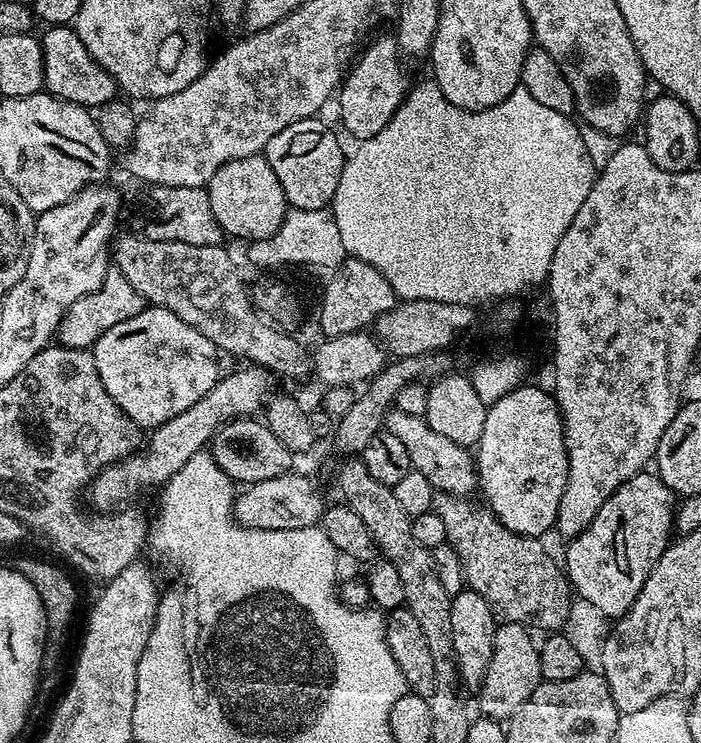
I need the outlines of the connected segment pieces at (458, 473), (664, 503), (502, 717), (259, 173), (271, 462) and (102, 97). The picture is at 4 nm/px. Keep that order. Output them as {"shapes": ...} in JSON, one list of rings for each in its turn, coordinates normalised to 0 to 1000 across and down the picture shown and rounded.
{"shapes":[[[[559,552],[548,565],[548,576],[562,584],[562,590],[569,590],[573,600],[579,600],[588,634],[608,638],[623,664],[641,662],[645,668],[668,668],[673,661],[680,661],[682,637],[675,610],[653,595],[642,595],[642,590],[635,590],[632,584],[623,584],[605,561]]],[[[924,633],[912,635],[909,641],[899,642],[892,651],[882,654],[882,659],[876,659],[876,665],[870,665],[870,670],[859,676],[859,686],[847,692],[847,703],[842,703],[836,713],[809,728],[810,744],[806,746],[803,758],[807,760],[807,774],[820,801],[842,810],[843,816],[850,816],[869,832],[883,832],[899,821],[927,767],[939,756],[939,751],[944,751],[960,725],[964,680],[961,664],[943,649],[940,641]]],[[[712,838],[706,851],[705,880],[683,927],[686,958],[695,968],[720,970],[735,962],[738,954],[753,942],[772,918],[769,871],[746,840]]],[[[374,207],[311,223],[305,240],[300,240],[294,252],[300,283],[305,283],[305,293],[311,293],[311,304],[317,304],[321,319],[330,322],[332,318],[337,323],[358,326],[385,320],[404,303],[405,291],[414,281],[402,245],[397,245],[397,234],[385,229],[385,218]]],[[[341,563],[314,573],[300,596],[300,607],[322,639],[332,649],[344,646],[348,654],[408,641],[419,630],[419,611],[391,590],[381,569],[371,563]]],[[[76,32],[61,39],[63,48],[56,50],[63,90],[63,118],[70,129],[81,129],[101,140],[123,147],[134,147],[151,137],[167,133],[168,120],[163,105],[128,78],[128,67],[117,62],[107,36],[94,32]]]]}

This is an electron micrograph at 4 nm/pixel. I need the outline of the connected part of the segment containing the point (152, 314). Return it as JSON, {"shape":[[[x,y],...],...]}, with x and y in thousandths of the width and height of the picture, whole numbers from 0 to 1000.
{"shape":[[[211,412],[191,428],[157,439],[128,472],[151,530],[203,579],[223,577],[270,550],[307,520],[317,501],[308,491],[311,470],[234,415]]]}

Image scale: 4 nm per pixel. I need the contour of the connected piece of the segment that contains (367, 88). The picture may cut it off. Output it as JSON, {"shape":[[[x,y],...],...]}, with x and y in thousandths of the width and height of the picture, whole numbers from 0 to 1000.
{"shape":[[[563,47],[542,48],[514,77],[508,81],[508,87],[495,93],[494,101],[489,104],[488,112],[482,120],[482,135],[485,129],[485,162],[491,166],[491,172],[504,183],[504,190],[512,191],[534,186],[534,180],[539,180],[539,175],[545,175],[545,170],[551,170],[551,164],[556,164],[556,159],[562,159],[562,153],[568,148],[568,143],[576,136],[576,131],[582,128],[585,117],[585,106],[576,98],[578,82],[571,73],[571,63],[565,59]]]}

